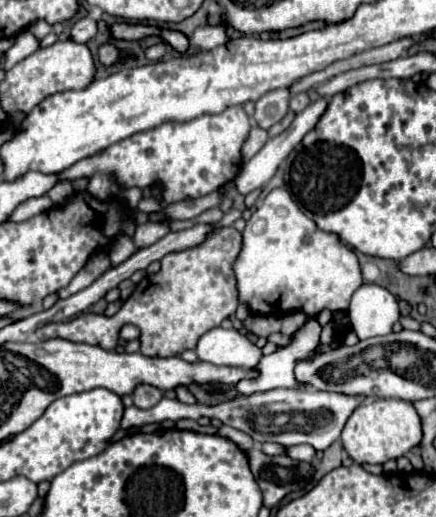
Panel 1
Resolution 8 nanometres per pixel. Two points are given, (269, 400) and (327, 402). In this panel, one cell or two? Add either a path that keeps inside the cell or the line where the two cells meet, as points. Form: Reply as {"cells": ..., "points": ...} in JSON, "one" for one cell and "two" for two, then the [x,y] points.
{"cells":"one","points":[[297,394]]}

